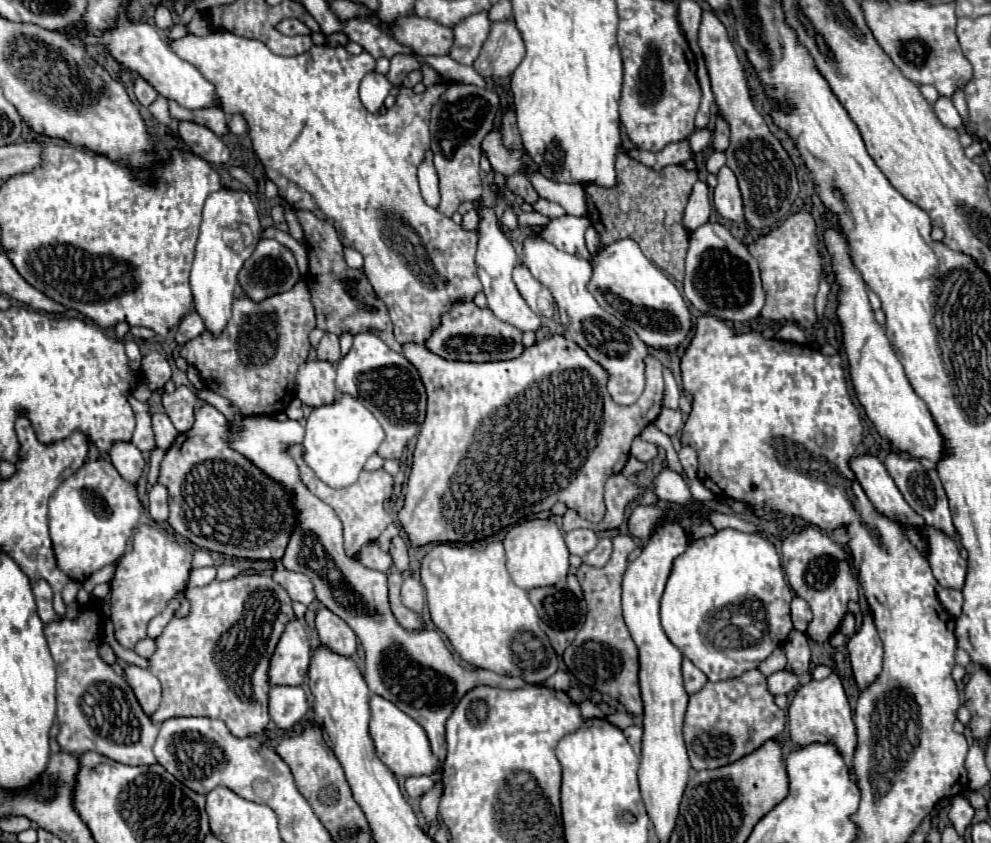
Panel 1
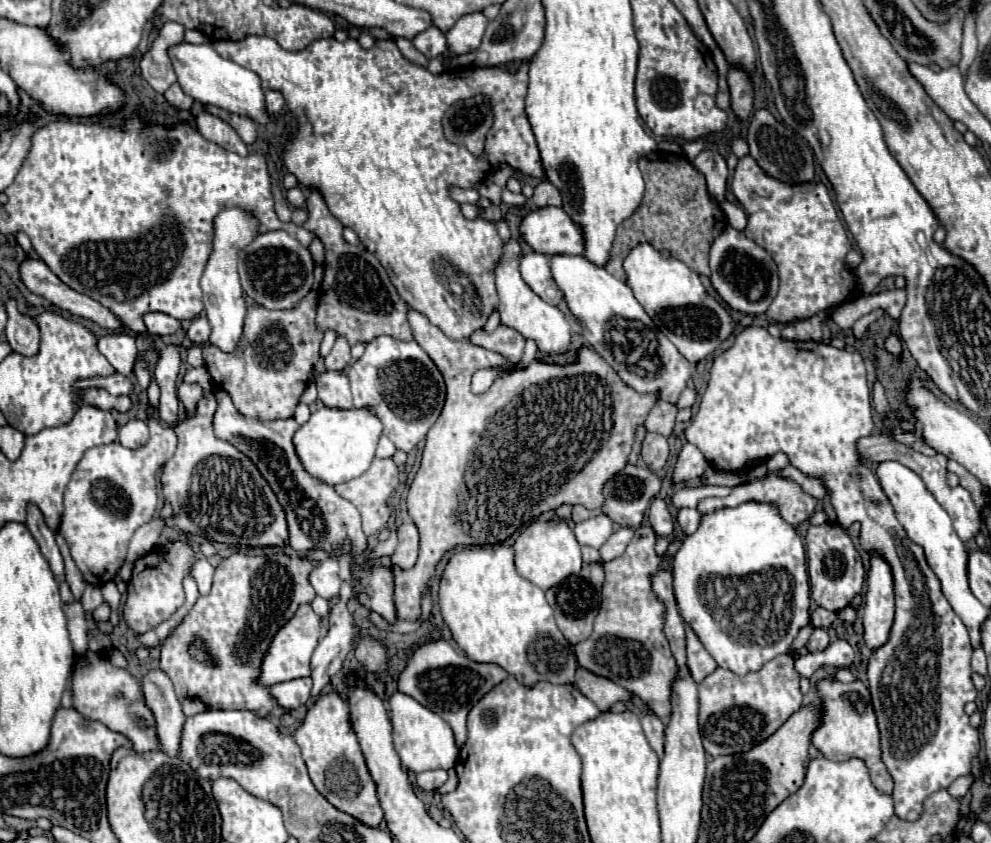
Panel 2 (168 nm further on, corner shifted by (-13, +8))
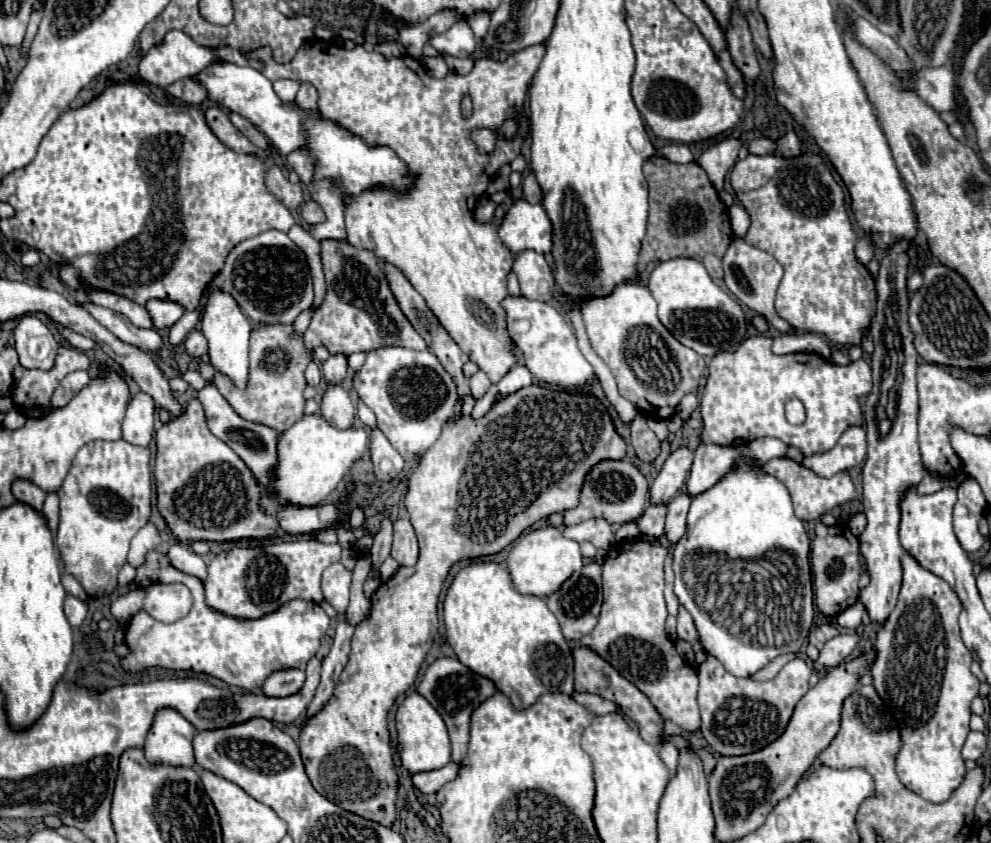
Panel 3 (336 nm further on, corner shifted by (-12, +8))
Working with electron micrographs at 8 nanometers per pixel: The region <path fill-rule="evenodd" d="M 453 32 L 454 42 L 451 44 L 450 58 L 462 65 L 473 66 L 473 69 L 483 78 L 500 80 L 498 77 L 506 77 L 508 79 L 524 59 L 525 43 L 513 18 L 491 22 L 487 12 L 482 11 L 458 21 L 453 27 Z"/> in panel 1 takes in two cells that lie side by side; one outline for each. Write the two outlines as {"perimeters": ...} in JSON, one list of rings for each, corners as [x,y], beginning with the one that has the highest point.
{"perimeters":[[[[485,11],[458,21],[453,27],[454,42],[451,44],[450,58],[462,65],[473,66],[481,46],[487,39],[490,26],[491,21]]],[[[515,19],[491,22],[486,41],[474,60],[473,69],[483,78],[510,78],[526,53]]]]}

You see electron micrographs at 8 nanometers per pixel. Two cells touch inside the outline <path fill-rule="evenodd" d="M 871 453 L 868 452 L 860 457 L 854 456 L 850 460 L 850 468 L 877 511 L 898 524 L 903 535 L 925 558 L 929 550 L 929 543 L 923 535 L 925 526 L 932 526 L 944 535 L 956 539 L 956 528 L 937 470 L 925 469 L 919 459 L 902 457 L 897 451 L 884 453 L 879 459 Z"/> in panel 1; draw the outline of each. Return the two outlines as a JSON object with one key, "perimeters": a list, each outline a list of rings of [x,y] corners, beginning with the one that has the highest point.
{"perimeters":[[[[897,451],[884,453],[882,460],[883,465],[885,465],[886,470],[890,473],[892,479],[894,479],[894,483],[896,483],[900,493],[904,496],[904,500],[910,504],[910,507],[913,507],[914,511],[924,517],[927,526],[932,526],[937,531],[944,533],[944,535],[956,539],[956,528],[953,525],[953,518],[948,506],[946,492],[937,470],[925,469],[920,464],[919,459],[902,457]]],[[[868,452],[860,457],[854,456],[850,460],[852,472],[854,472],[856,478],[858,478],[862,489],[864,489],[868,499],[870,499],[870,502],[873,503],[877,511],[884,515],[884,517],[890,519],[890,521],[894,521],[894,523],[898,524],[903,535],[908,538],[908,541],[918,549],[921,555],[927,558],[929,543],[926,536],[923,535],[924,527],[927,526],[926,520],[924,520],[924,517],[919,515],[918,512],[914,511],[913,507],[910,507],[910,504],[904,500],[904,496],[902,496],[896,483],[894,483],[894,479],[892,479],[885,465],[883,465],[882,457],[879,456],[878,459],[878,457],[874,457],[871,453],[872,452]]]]}

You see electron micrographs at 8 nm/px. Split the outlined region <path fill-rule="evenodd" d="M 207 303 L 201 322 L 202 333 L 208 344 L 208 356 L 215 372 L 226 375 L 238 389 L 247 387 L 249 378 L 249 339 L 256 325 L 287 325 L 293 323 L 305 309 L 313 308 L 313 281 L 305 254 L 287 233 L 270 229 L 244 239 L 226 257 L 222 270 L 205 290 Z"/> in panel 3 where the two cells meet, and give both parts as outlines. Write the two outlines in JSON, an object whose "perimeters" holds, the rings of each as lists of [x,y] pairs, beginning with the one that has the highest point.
{"perimeters":[[[[277,229],[233,247],[210,285],[232,295],[255,326],[291,324],[302,311],[313,308],[313,281],[305,254],[287,233]]],[[[211,285],[205,290],[205,295],[207,303],[201,318],[201,331],[208,344],[209,363],[215,372],[226,375],[238,389],[244,390],[249,378],[249,339],[255,325],[232,295]]]]}

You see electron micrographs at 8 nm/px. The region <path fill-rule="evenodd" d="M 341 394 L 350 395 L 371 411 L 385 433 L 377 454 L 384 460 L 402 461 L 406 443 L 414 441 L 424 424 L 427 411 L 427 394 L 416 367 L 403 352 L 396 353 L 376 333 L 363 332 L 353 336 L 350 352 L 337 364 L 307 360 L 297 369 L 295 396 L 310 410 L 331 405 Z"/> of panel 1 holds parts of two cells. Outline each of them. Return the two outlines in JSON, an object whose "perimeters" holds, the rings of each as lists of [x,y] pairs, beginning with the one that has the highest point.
{"perimeters":[[[[363,332],[353,336],[350,352],[335,364],[335,385],[339,394],[350,395],[371,411],[385,433],[377,454],[384,460],[402,461],[406,443],[414,441],[424,424],[427,411],[427,394],[416,367],[403,352],[396,353],[376,333]]],[[[307,360],[297,369],[295,396],[302,400],[303,406],[310,410],[337,401],[335,365],[327,361]]]]}

